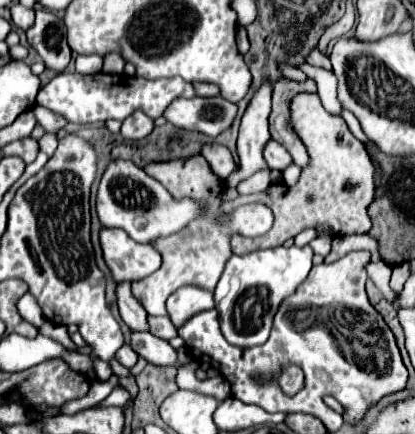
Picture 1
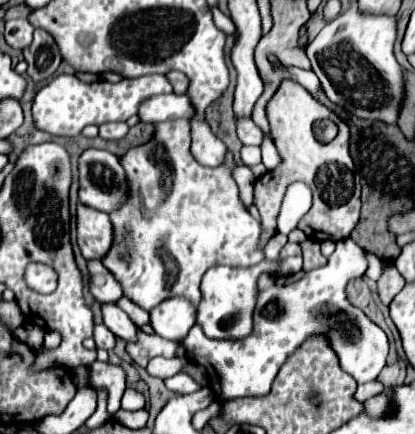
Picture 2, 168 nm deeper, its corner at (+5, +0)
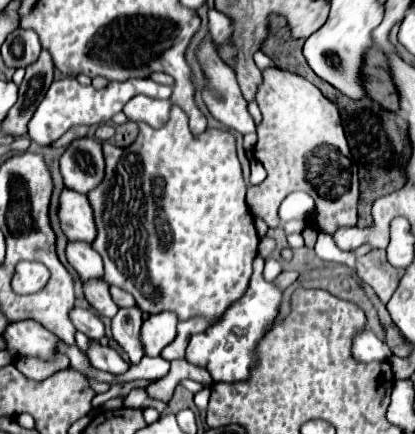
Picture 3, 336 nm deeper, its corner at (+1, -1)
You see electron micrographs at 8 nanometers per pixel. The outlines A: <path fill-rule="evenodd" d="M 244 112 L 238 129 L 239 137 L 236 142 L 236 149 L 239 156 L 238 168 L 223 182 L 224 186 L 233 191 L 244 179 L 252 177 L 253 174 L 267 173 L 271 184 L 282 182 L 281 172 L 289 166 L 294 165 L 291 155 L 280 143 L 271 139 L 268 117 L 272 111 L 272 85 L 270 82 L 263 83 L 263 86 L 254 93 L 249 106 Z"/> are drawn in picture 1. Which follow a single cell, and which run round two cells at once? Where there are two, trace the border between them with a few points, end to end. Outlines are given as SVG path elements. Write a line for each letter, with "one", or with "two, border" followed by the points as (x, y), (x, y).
A: two, border (270, 138), (264, 146), (262, 154), (264, 159), (280, 172)

